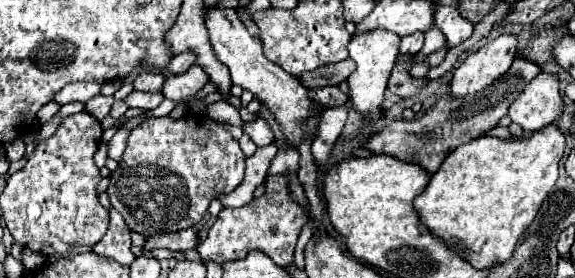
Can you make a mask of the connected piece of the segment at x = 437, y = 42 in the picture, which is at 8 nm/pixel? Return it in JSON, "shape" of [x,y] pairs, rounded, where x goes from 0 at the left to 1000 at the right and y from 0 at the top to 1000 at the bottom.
{"shape":[[[751,97],[739,119],[737,133],[739,144],[736,173],[732,176],[730,191],[720,209],[718,227],[736,219],[737,205],[769,173],[772,165],[772,155],[776,151],[774,129],[760,97]]]}

